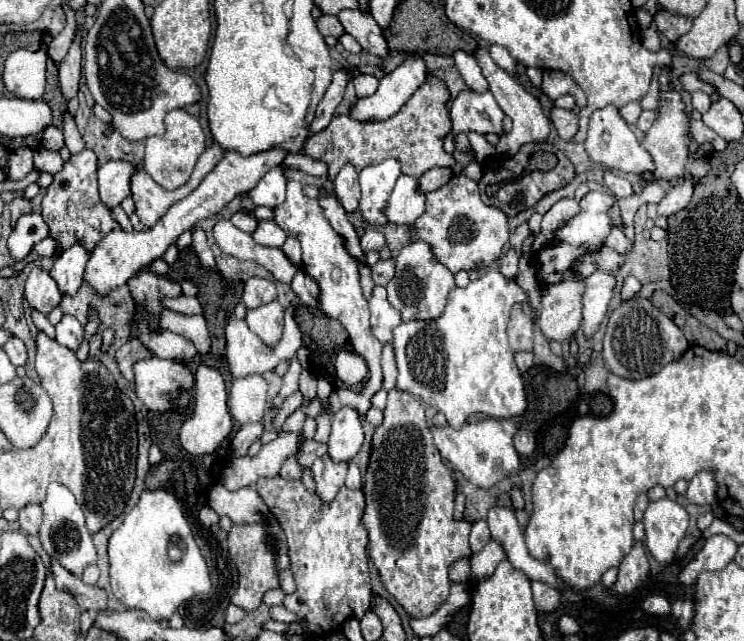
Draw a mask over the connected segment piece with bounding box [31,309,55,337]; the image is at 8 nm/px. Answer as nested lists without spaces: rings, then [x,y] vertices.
[[[31,309],[31,319],[33,319],[33,323],[35,323],[37,329],[41,329],[43,333],[47,333],[49,337],[55,337],[55,327],[49,323],[49,319],[45,315],[41,315],[39,311]]]

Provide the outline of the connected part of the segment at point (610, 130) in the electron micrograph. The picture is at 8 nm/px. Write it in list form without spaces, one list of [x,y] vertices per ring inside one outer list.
[[[607,105],[603,109],[597,109],[591,113],[591,121],[589,121],[589,133],[585,139],[585,149],[589,153],[589,157],[603,165],[605,169],[619,169],[623,173],[653,173],[655,171],[655,163],[653,157],[645,151],[645,147],[641,147],[641,143],[637,141],[637,137],[633,135],[633,131],[629,129],[629,125],[621,119],[619,109],[613,105]]]

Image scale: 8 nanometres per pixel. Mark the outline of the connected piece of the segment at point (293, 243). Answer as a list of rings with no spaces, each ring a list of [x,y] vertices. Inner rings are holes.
[[[289,237],[281,249],[283,249],[283,253],[285,253],[295,265],[301,265],[301,247],[299,247],[299,241],[297,241],[297,239]]]

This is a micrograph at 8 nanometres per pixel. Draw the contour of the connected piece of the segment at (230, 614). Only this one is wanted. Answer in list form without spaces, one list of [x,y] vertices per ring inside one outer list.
[[[229,605],[229,607],[227,607],[227,613],[225,613],[225,623],[227,623],[227,625],[233,625],[233,623],[241,621],[245,615],[247,615],[245,609],[241,609],[241,607],[237,607],[237,605]]]

